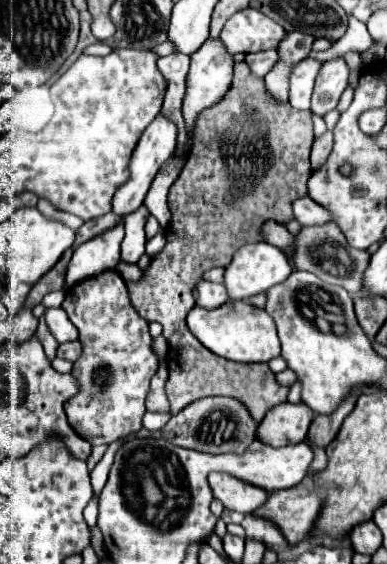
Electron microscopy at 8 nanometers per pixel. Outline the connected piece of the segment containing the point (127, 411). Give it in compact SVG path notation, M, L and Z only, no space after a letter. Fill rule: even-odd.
M106 270L66 290L62 302L70 322L80 332L82 358L74 364L80 394L66 402L70 426L92 446L112 444L142 428L150 380L158 370L158 358L150 348L148 322L130 304L128 288L116 270Z

